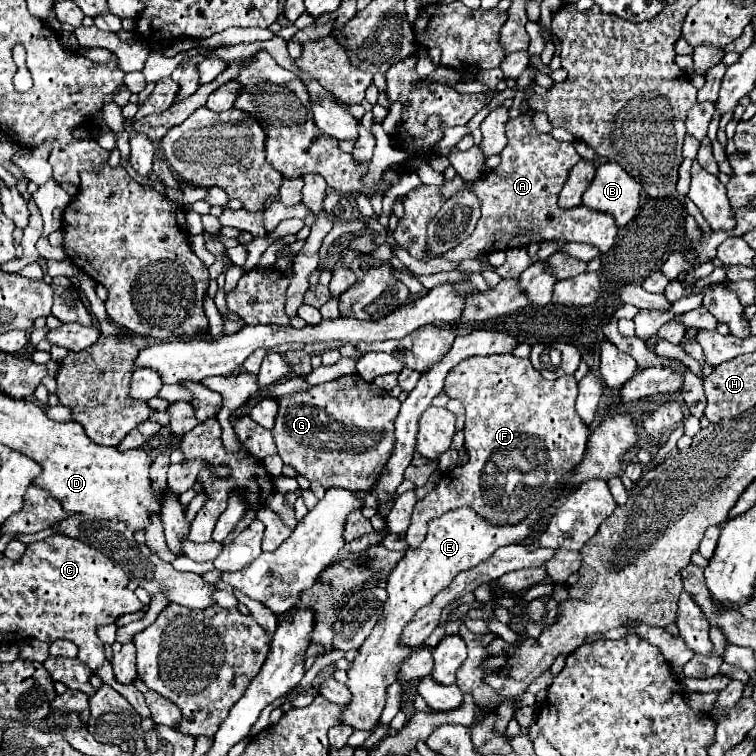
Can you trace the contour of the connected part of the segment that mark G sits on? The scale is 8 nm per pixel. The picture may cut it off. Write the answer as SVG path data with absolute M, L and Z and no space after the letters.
M342 375L334 381L276 399L278 415L272 437L284 465L294 467L310 483L368 491L394 449L394 421L400 401L360 375Z

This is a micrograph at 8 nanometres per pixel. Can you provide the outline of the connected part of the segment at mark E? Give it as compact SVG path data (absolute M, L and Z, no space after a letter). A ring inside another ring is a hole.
M460 507L460 509L448 511L442 517L436 517L430 523L428 535L422 547L414 551L408 549L386 581L388 599L382 609L382 615L376 621L372 633L366 637L366 641L358 649L360 653L352 661L352 667L348 671L346 687L352 691L352 703L346 707L342 715L342 723L352 725L356 729L372 729L378 725L378 719L382 715L384 701L386 701L386 687L396 681L400 665L414 651L412 647L400 643L400 635L404 627L414 619L416 611L432 603L434 595L446 589L460 571L472 569L478 563L486 561L502 545L522 543L532 533L532 523L536 523L538 517L540 517L540 511L536 511L530 519L526 519L526 523L518 523L510 527L494 527L486 523L480 515L476 515L472 509Z

